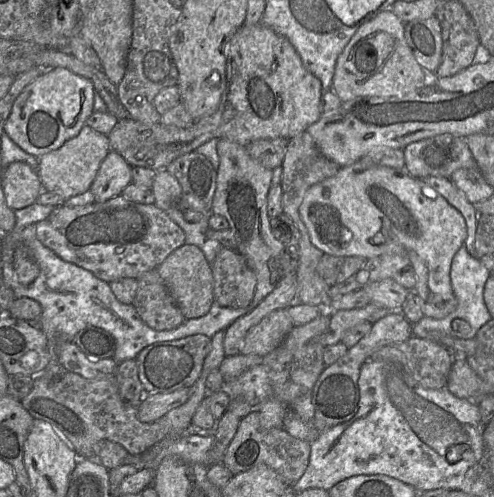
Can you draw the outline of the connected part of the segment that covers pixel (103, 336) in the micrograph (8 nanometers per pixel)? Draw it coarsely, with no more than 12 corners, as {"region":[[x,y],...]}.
{"region":[[87,326],[73,339],[92,360],[113,358],[115,340]]}

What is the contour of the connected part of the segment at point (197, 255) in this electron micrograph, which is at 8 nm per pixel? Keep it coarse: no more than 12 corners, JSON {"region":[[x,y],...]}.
{"region":[[184,243],[156,269],[186,319],[215,301],[211,266]]}

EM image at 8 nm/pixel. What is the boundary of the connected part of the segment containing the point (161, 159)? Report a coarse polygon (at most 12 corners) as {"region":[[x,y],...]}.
{"region":[[243,25],[227,87],[186,128],[122,119],[107,136],[160,171],[210,139],[290,140],[320,119],[322,83],[286,37]]}

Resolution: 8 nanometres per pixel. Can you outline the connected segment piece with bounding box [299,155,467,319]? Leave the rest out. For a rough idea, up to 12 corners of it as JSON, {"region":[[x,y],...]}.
{"region":[[369,155],[299,209],[324,254],[405,254],[424,316],[457,307],[467,226],[406,170]]}

